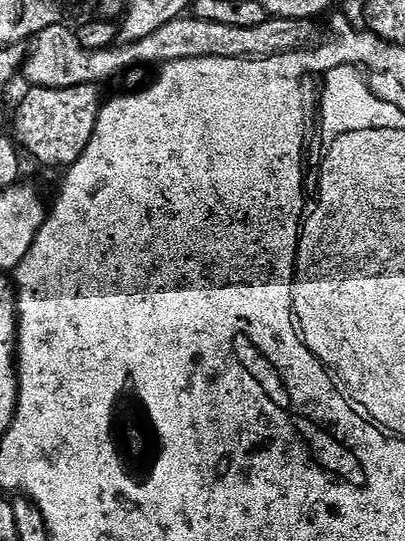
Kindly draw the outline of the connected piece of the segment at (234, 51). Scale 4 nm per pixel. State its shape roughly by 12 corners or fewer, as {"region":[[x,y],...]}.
{"region":[[193,16],[89,50],[66,24],[37,35],[24,74],[66,89],[132,66],[271,58],[314,38],[309,18],[253,28]]}

